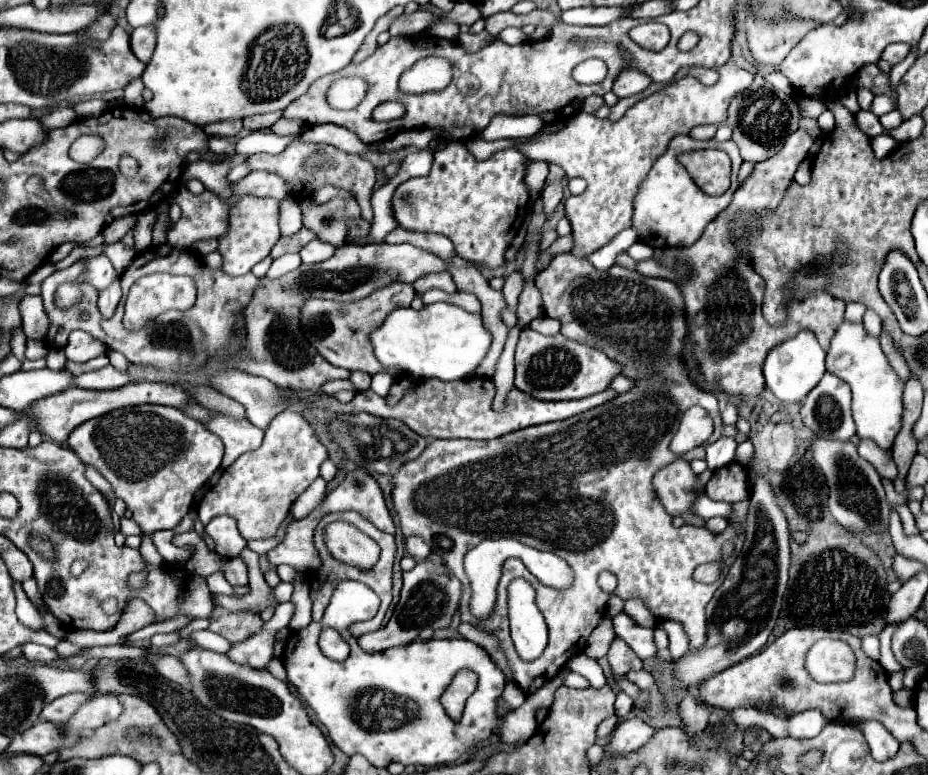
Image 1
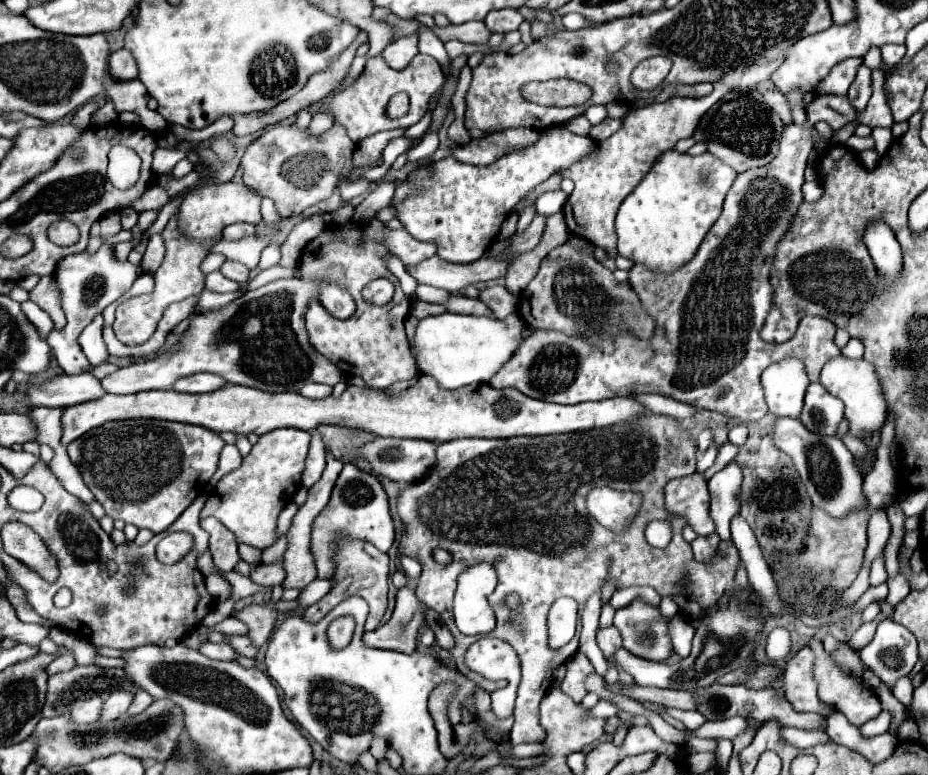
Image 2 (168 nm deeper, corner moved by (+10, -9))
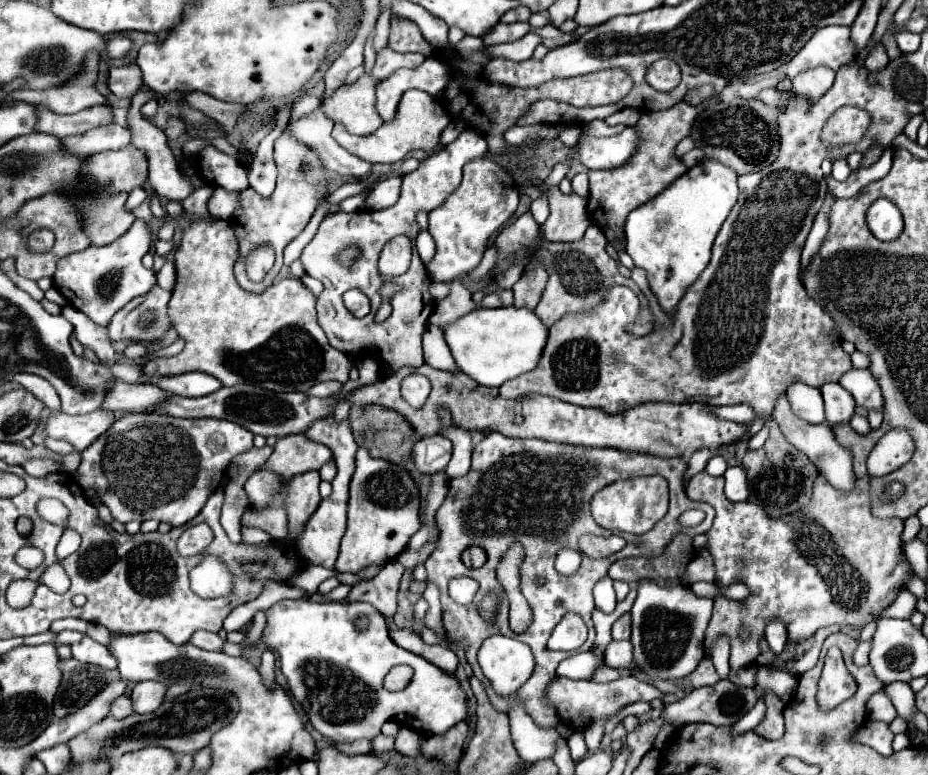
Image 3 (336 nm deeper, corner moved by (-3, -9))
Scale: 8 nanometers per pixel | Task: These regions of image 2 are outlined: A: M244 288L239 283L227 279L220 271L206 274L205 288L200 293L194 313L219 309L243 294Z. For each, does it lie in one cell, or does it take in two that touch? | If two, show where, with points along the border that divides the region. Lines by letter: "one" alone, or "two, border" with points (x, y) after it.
A: two, border (205, 288), (220, 293), (242, 290)

